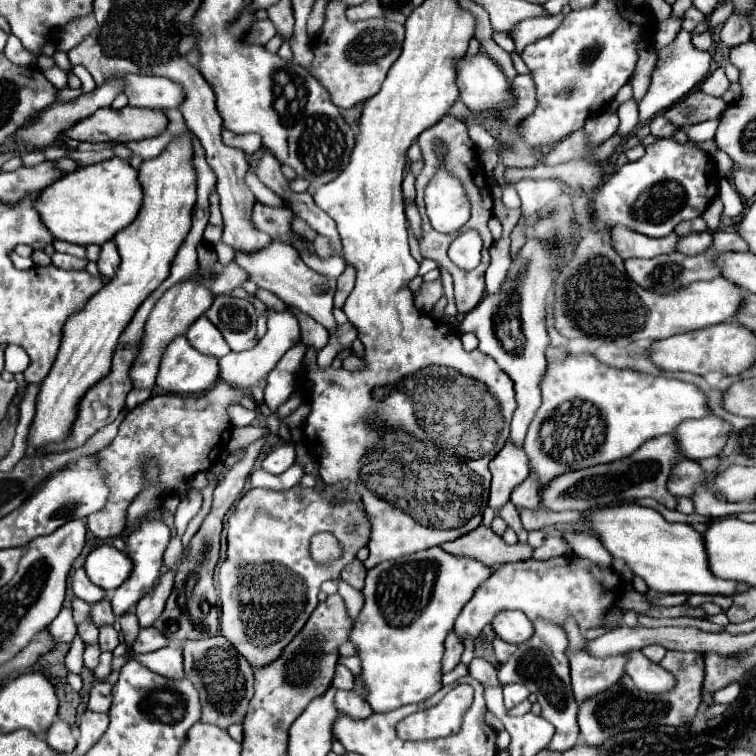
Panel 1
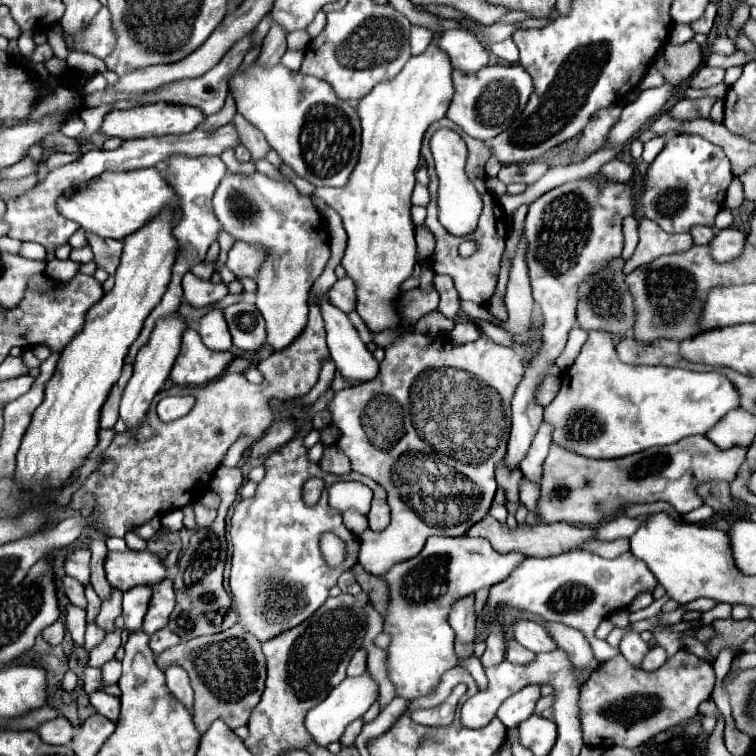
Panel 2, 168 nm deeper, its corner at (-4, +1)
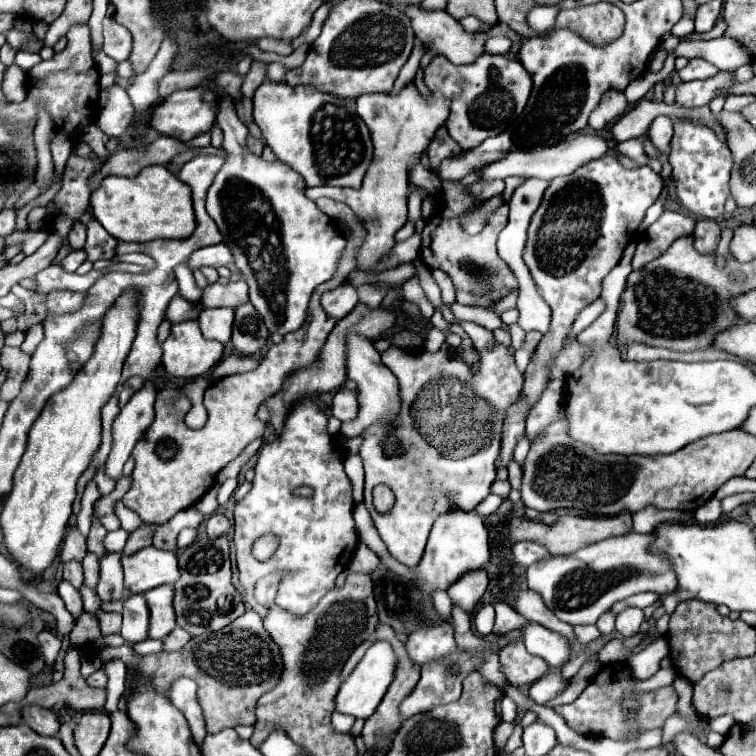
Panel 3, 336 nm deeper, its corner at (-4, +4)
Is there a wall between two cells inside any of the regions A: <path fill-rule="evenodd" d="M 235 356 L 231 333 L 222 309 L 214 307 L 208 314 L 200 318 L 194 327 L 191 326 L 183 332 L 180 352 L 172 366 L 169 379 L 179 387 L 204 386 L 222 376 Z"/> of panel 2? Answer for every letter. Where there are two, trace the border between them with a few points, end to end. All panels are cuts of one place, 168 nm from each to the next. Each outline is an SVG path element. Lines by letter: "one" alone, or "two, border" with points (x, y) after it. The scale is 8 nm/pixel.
A: two, border (194, 326), (200, 340), (209, 349), (232, 350)

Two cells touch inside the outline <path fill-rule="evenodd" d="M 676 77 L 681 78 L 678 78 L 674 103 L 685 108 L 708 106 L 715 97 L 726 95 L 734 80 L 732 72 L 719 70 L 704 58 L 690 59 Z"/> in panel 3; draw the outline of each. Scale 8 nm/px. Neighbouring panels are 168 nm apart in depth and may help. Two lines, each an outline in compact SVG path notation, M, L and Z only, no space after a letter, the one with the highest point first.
M692 58L686 67L676 73L679 82L688 82L696 80L705 80L715 77L719 73L719 68L714 67L704 58Z
M720 70L715 77L710 79L679 82L674 103L685 108L708 106L715 97L726 95L733 80L732 72Z

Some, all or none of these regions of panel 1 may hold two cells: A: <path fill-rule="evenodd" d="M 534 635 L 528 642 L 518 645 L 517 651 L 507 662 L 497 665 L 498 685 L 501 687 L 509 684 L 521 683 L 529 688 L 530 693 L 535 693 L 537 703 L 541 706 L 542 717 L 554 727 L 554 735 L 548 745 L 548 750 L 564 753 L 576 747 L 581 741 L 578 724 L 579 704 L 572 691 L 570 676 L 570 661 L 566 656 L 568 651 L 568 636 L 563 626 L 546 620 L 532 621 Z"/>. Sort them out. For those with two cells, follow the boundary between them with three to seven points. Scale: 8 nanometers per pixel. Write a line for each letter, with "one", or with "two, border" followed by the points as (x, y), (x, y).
A: one

